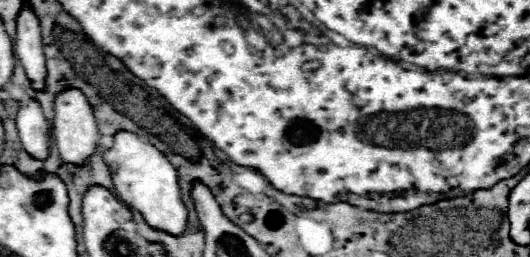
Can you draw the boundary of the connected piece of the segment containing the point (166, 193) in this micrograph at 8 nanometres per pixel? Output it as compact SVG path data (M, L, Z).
M118 132L114 136L114 146L104 152L104 162L110 168L116 194L122 202L138 210L152 228L172 236L184 234L184 228L188 226L188 210L182 202L178 172L156 146L132 132Z

